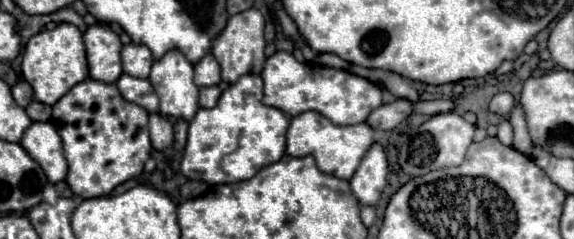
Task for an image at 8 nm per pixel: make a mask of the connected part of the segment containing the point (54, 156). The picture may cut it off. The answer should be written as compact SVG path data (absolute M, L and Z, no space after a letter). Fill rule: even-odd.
M32 123L28 131L24 131L24 139L20 145L44 167L44 173L50 183L58 183L66 179L68 173L68 161L64 159L62 139L52 127L52 123Z

